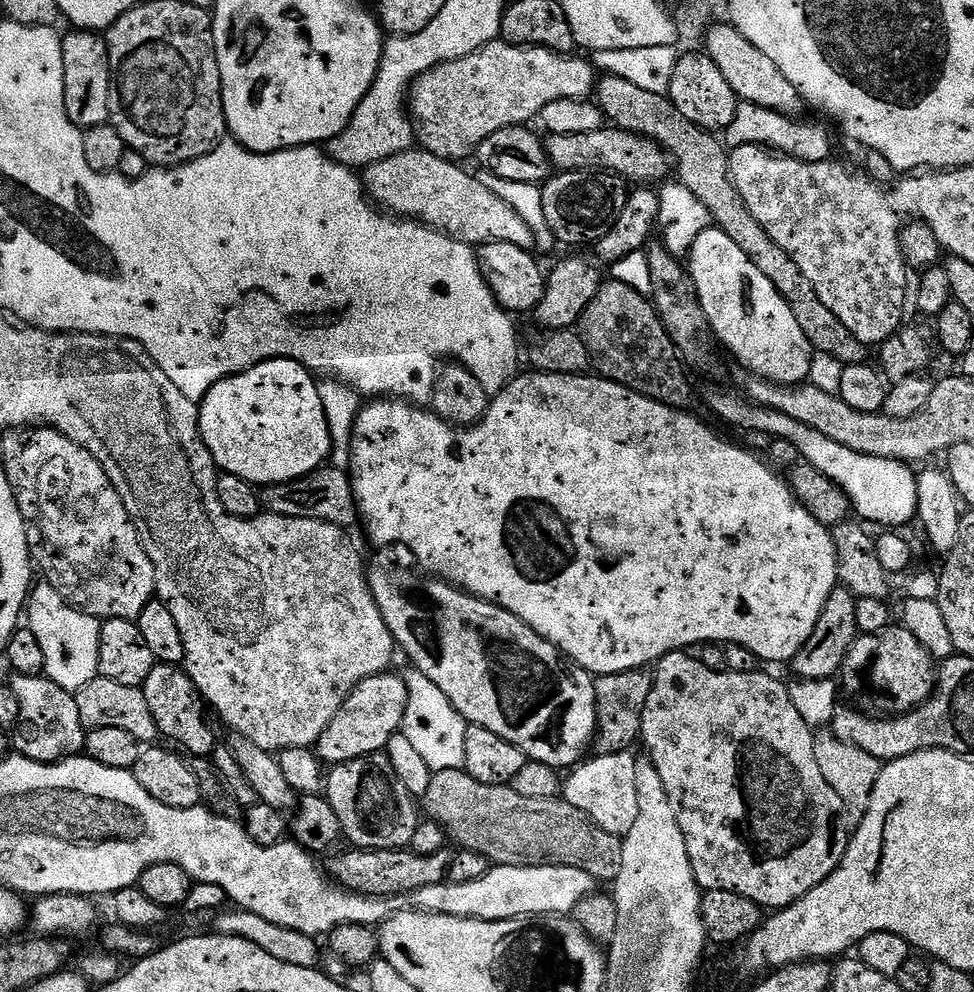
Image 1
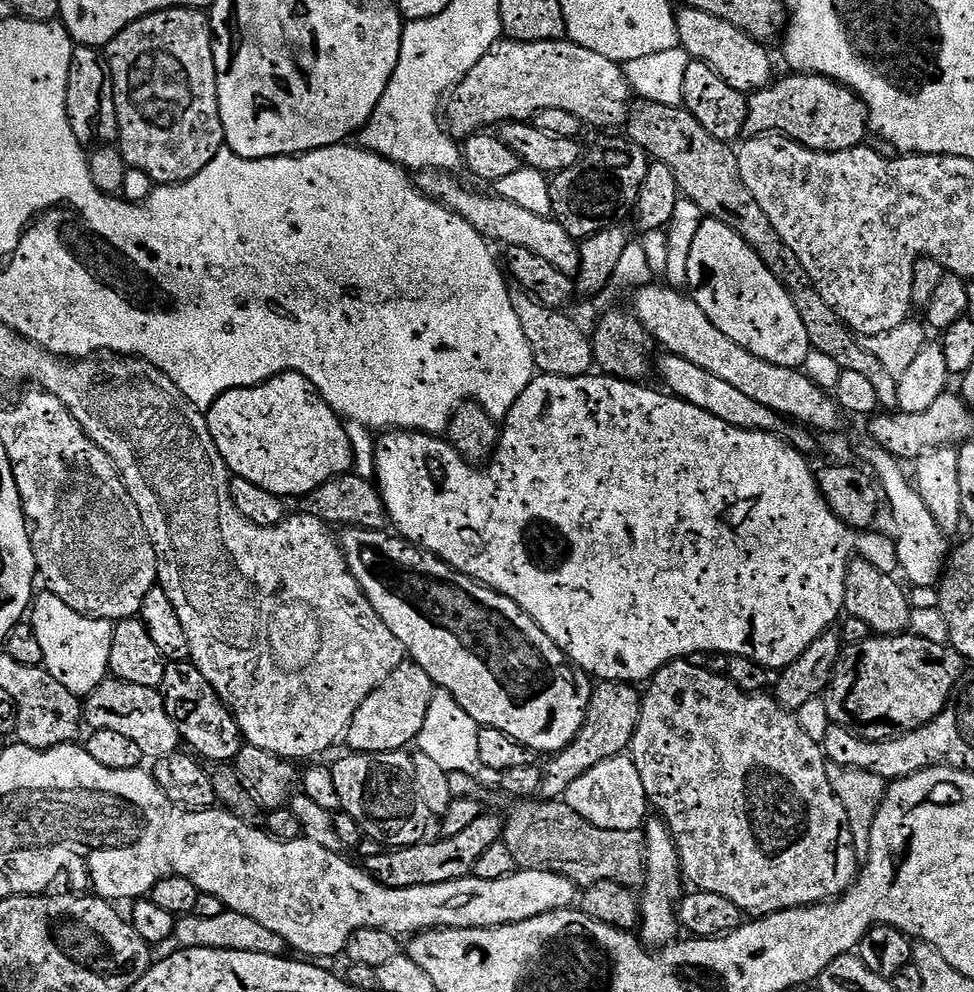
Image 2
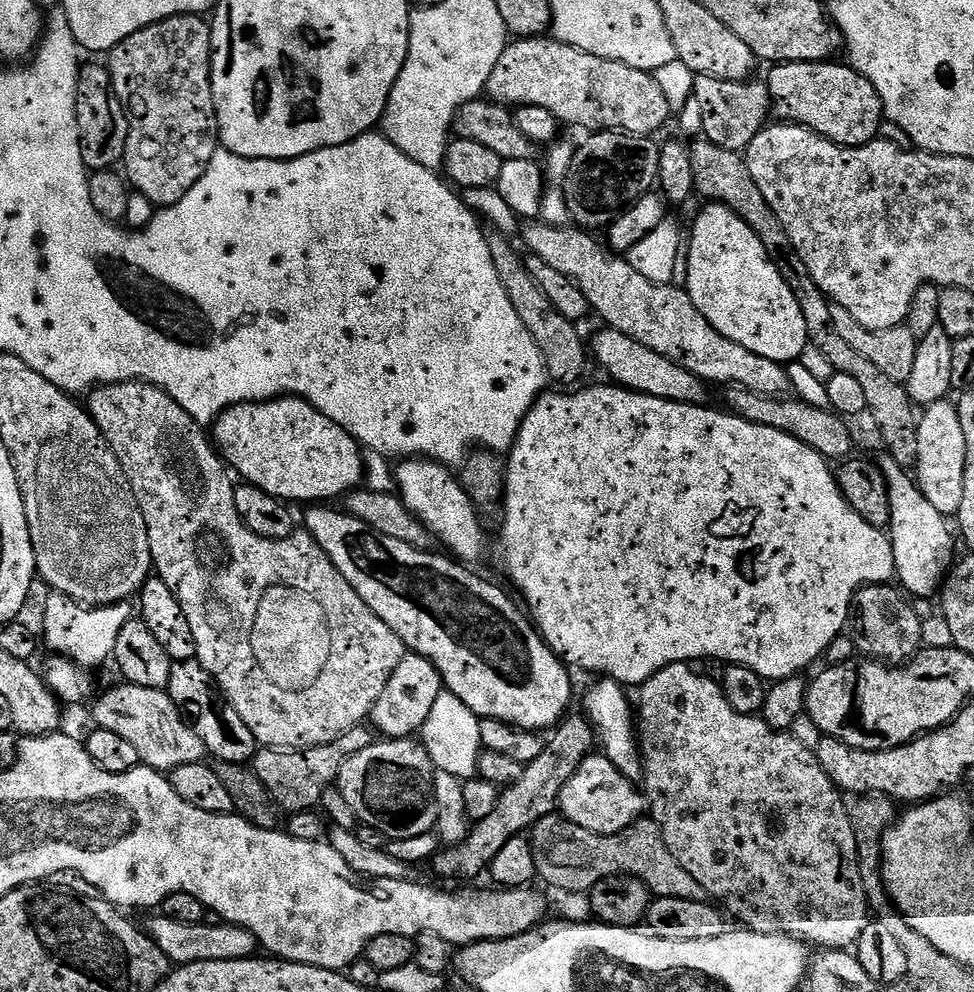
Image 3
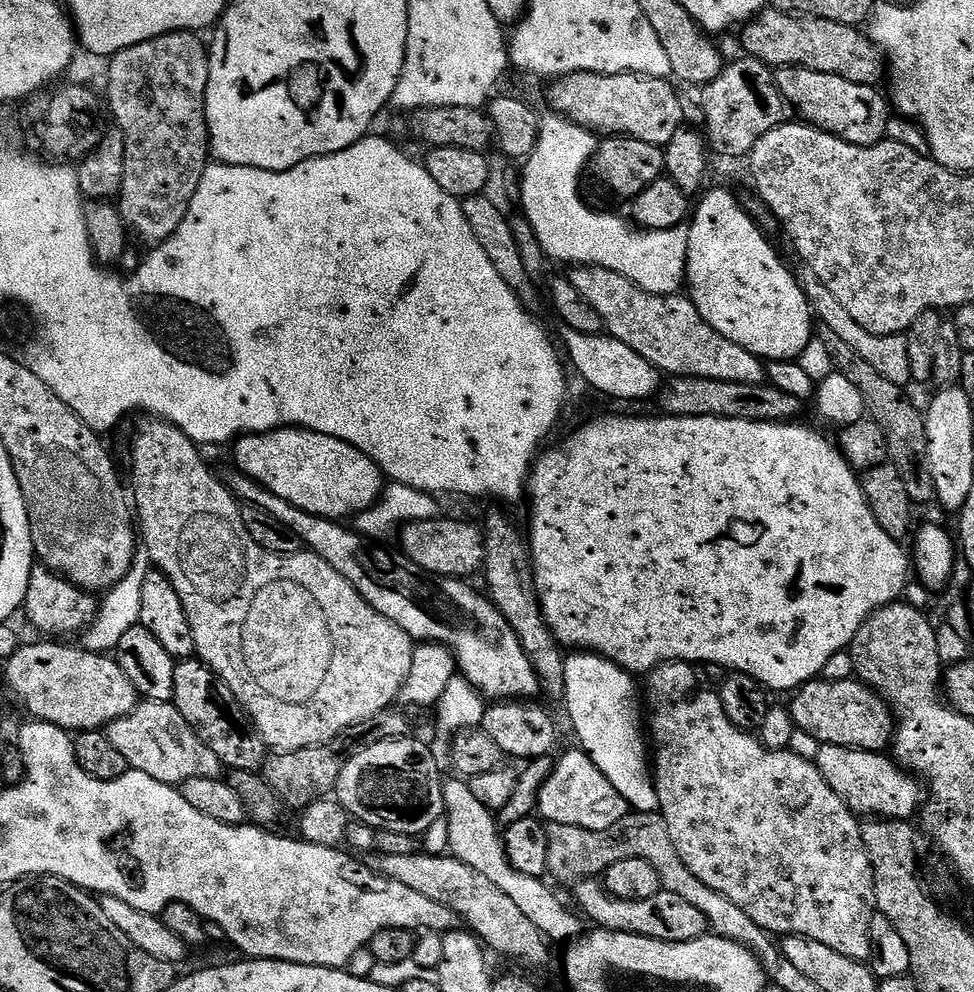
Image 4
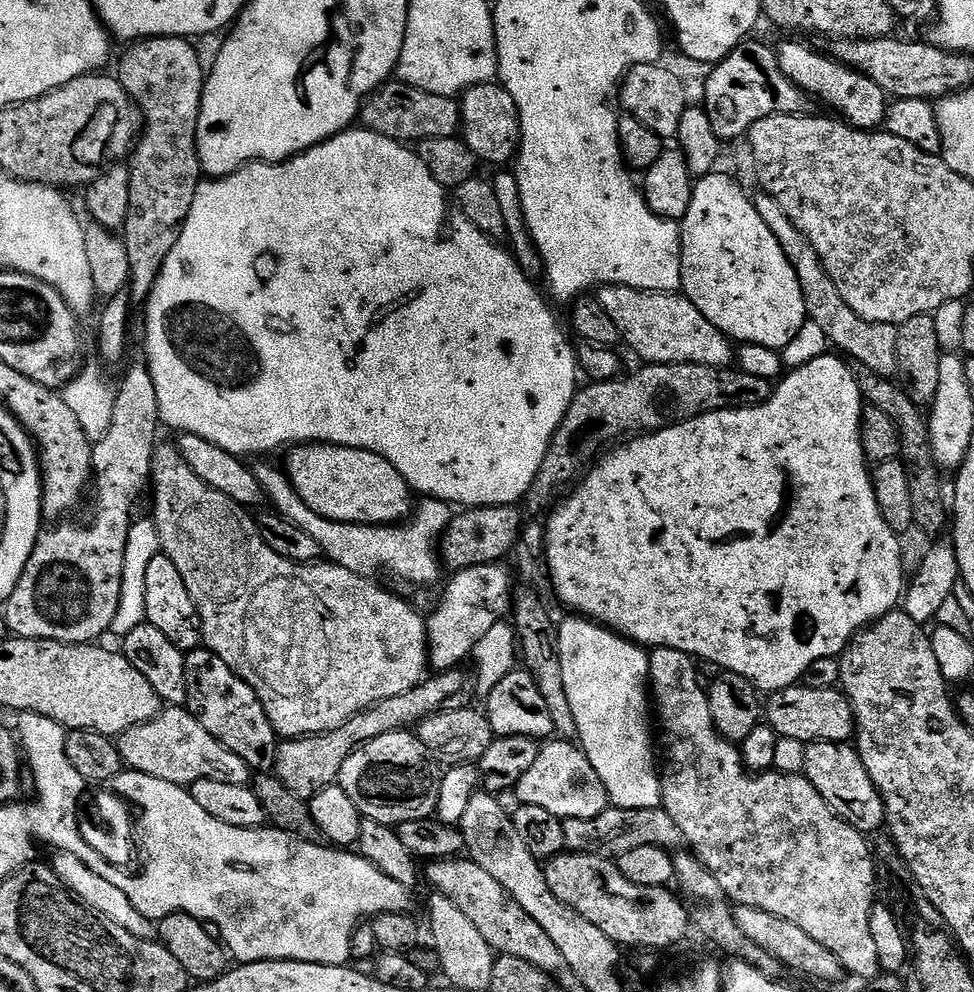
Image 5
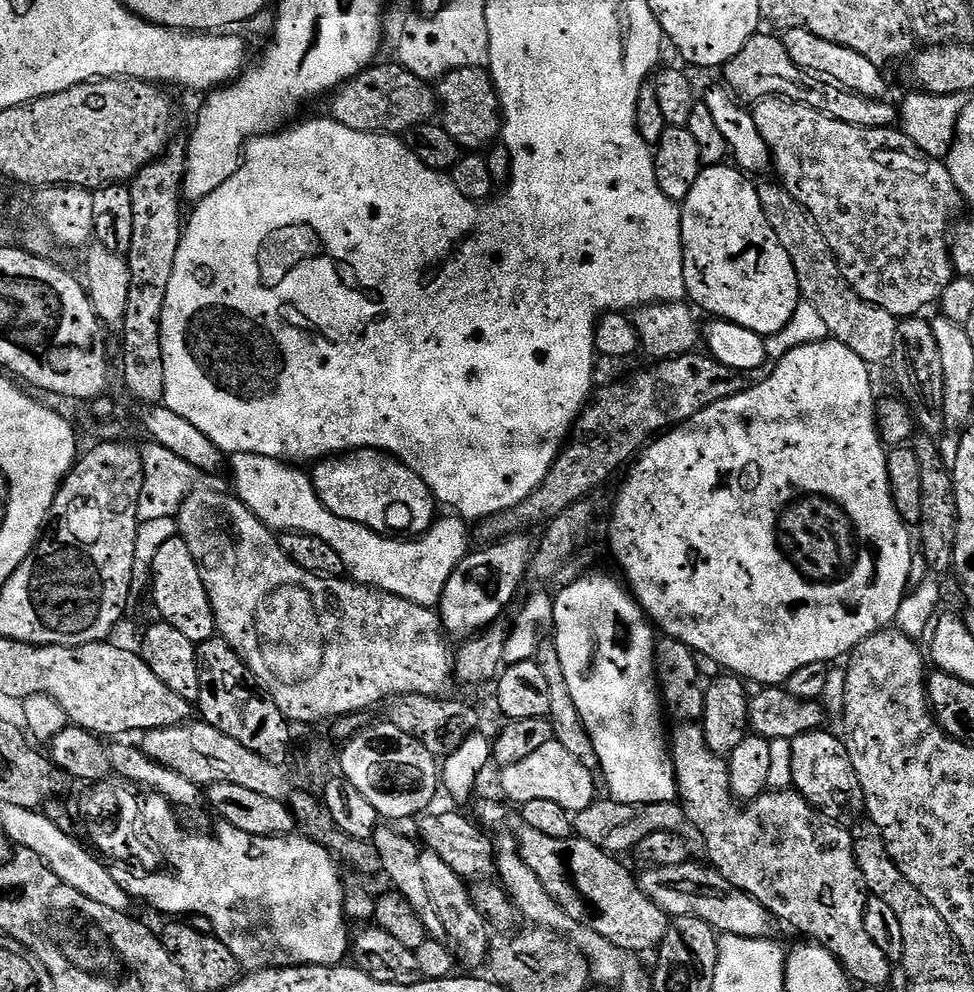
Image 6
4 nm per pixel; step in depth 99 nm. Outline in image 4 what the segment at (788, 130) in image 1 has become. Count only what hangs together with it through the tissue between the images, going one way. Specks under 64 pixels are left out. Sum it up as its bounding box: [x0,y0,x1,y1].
[774,64,886,144]

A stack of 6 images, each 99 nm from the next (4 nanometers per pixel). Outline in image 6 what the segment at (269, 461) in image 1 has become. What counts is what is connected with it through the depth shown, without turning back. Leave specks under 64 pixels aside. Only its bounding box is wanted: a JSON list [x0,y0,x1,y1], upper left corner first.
[310,448,438,538]

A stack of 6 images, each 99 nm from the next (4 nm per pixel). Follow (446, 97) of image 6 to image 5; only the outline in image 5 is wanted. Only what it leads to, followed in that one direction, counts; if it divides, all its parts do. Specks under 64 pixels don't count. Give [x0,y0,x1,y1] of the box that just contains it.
[460,82,522,166]

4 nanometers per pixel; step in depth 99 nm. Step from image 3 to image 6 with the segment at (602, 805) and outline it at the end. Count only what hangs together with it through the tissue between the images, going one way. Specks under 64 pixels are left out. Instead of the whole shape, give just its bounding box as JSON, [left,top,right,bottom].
[499,739,597,813]

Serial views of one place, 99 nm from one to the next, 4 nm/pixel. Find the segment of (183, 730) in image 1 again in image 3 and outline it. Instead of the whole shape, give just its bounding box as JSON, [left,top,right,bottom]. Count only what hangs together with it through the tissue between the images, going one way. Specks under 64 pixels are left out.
[166,658,258,765]

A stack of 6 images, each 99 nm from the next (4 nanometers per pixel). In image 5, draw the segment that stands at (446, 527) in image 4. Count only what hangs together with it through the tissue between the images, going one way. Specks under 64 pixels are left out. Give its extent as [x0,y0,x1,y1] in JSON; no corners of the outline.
[440,504,524,570]

